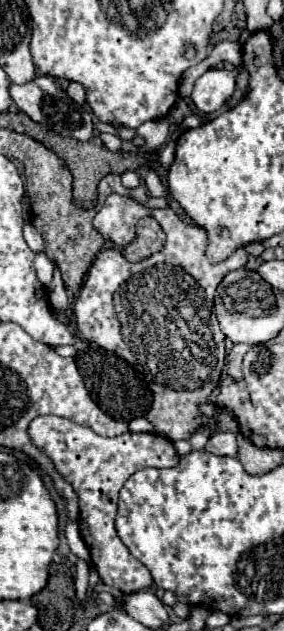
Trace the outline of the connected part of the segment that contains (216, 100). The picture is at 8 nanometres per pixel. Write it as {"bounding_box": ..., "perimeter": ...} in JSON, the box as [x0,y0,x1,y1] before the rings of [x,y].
{"bounding_box":[192,69,236,113],"perimeter":[[[208,69],[194,85],[192,101],[204,113],[212,113],[232,97],[236,89],[234,69]]]}

